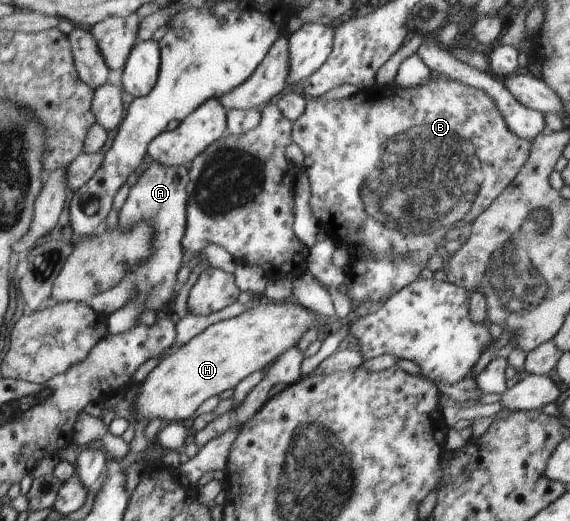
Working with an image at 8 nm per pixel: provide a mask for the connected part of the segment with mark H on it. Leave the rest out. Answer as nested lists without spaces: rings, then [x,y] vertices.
[[[254,300],[245,312],[216,322],[188,343],[166,353],[157,368],[151,370],[141,383],[139,396],[131,405],[133,414],[138,420],[161,418],[163,425],[187,420],[207,398],[237,386],[257,370],[268,368],[289,348],[297,347],[297,342],[307,330],[317,329],[326,321],[313,310],[295,303],[291,300]]]

